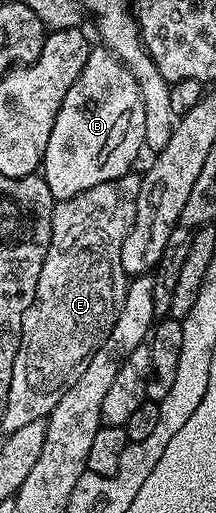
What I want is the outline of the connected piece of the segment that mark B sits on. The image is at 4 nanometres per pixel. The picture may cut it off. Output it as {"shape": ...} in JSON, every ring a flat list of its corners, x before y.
{"shape":[[95,46,88,61,84,61,80,77,76,77,76,85,68,89,68,97,64,97,60,113,56,113,56,121,52,125,52,133,48,137,48,145,42,158,40,174,46,180,55,201,71,199,92,189,92,185,104,185,104,181,131,174,133,167,130,166,143,151,144,101,142,94,138,92,136,77,132,77,130,70,105,47]]}

